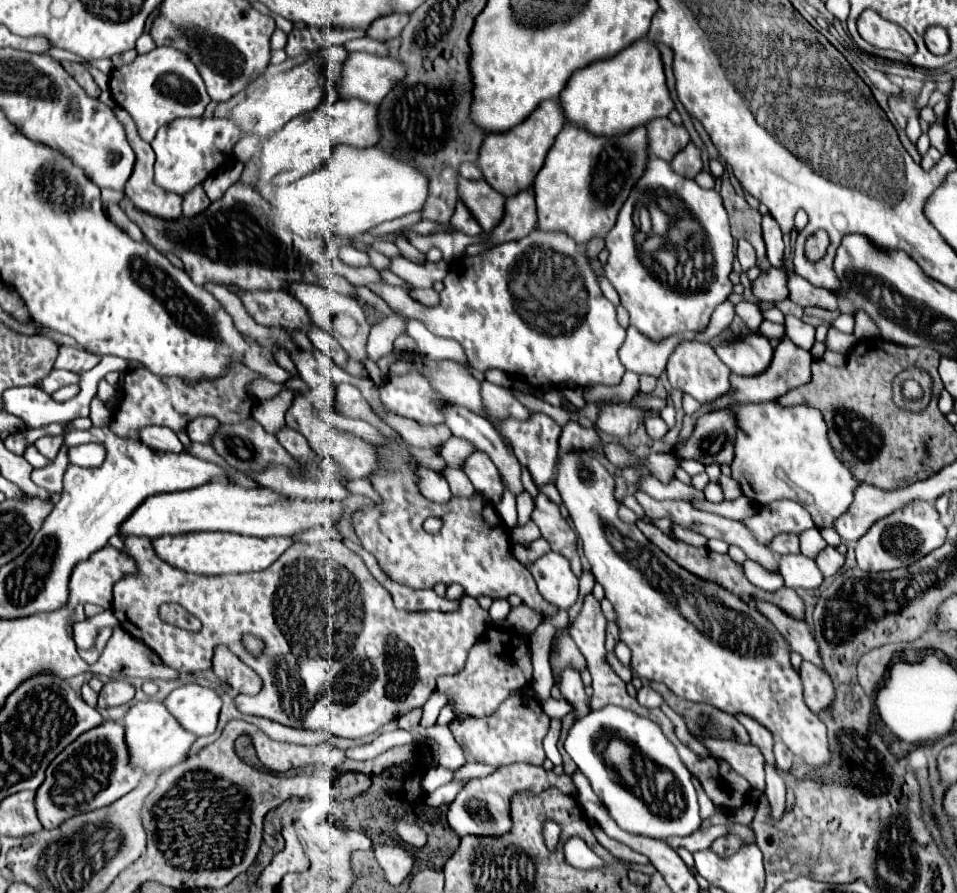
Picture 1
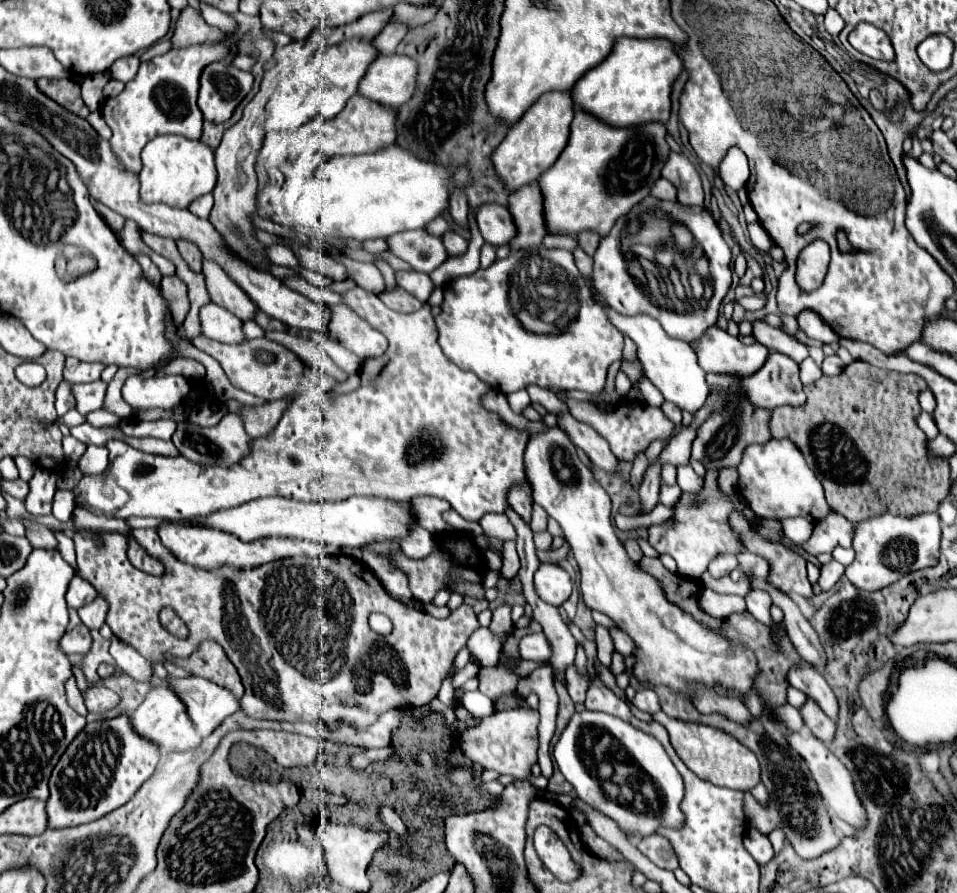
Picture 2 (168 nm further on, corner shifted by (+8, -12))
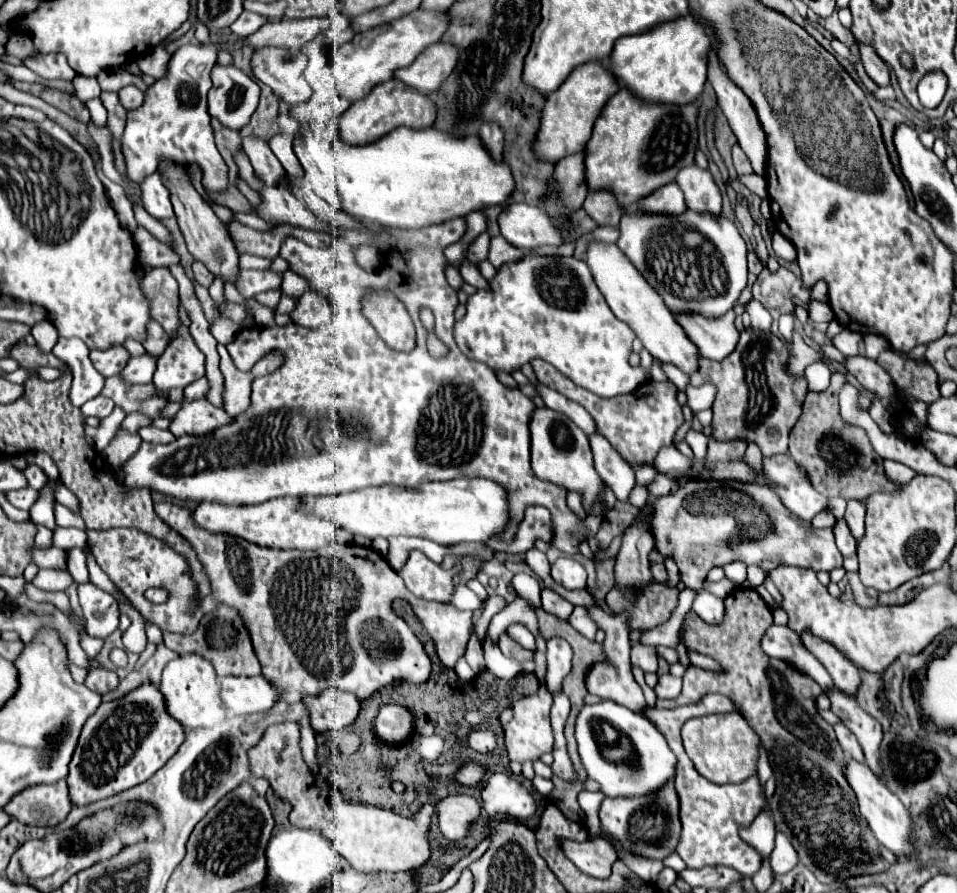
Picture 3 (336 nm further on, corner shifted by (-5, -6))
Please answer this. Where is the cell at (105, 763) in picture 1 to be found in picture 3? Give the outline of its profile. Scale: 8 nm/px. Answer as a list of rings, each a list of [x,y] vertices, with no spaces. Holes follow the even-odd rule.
[[[145,683],[119,701],[101,703],[97,713],[85,723],[81,737],[79,737],[79,745],[69,763],[67,785],[69,785],[71,803],[79,807],[89,805],[89,803],[113,797],[117,793],[123,793],[135,785],[141,785],[143,781],[151,779],[177,753],[183,741],[185,741],[185,729],[173,717],[167,715],[163,695],[159,693],[155,685]]]

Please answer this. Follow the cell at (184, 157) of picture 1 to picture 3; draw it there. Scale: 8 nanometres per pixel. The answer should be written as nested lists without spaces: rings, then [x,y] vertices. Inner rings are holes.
[[[155,171],[153,175],[145,177],[145,181],[141,183],[141,191],[143,191],[143,205],[149,215],[153,215],[155,219],[173,215],[171,193],[165,187],[165,179],[161,177],[161,171]]]

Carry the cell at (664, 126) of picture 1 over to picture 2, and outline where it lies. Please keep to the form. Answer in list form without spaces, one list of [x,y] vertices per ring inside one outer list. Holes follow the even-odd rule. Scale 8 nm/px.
[[[670,153],[670,159],[664,165],[662,177],[668,179],[676,187],[678,203],[682,203],[686,207],[694,207],[694,205],[702,207],[704,205],[700,175],[684,155]]]

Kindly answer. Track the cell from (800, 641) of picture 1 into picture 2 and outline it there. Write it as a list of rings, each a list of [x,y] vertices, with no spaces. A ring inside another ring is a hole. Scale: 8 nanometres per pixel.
[[[802,663],[798,669],[788,673],[788,681],[792,687],[800,689],[804,695],[812,697],[818,707],[836,723],[838,721],[838,699],[828,687],[828,683],[822,679],[822,673],[808,663]]]

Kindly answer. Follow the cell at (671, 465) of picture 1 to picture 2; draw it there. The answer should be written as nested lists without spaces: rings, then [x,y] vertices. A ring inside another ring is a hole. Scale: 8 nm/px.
[[[558,413],[558,427],[568,433],[570,441],[580,447],[598,469],[618,475],[618,461],[614,459],[606,439],[602,439],[590,425],[576,421],[570,413]]]

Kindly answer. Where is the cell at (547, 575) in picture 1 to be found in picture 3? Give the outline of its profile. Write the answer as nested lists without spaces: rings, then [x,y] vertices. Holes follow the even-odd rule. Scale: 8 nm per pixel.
[[[559,557],[551,565],[551,577],[557,585],[563,585],[565,589],[585,589],[587,587],[585,567],[571,557]]]

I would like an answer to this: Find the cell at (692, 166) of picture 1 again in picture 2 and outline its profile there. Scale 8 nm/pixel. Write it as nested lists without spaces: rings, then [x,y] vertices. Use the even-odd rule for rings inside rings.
[[[658,179],[652,187],[652,197],[662,201],[676,201],[676,189],[666,179]]]

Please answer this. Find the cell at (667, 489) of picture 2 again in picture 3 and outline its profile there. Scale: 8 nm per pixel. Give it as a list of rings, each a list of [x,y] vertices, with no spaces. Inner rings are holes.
[[[661,473],[655,477],[655,481],[649,485],[649,495],[651,497],[661,497],[661,495],[669,495],[673,491],[677,491],[681,485],[677,485],[677,477]]]

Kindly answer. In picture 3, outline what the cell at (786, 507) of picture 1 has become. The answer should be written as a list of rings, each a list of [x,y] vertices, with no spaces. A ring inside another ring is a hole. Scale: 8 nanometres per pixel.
[[[821,511],[817,517],[813,517],[813,521],[811,521],[811,525],[815,527],[815,529],[821,529],[821,527],[831,527],[831,525],[835,525],[835,517],[833,517],[833,513],[831,511]]]

